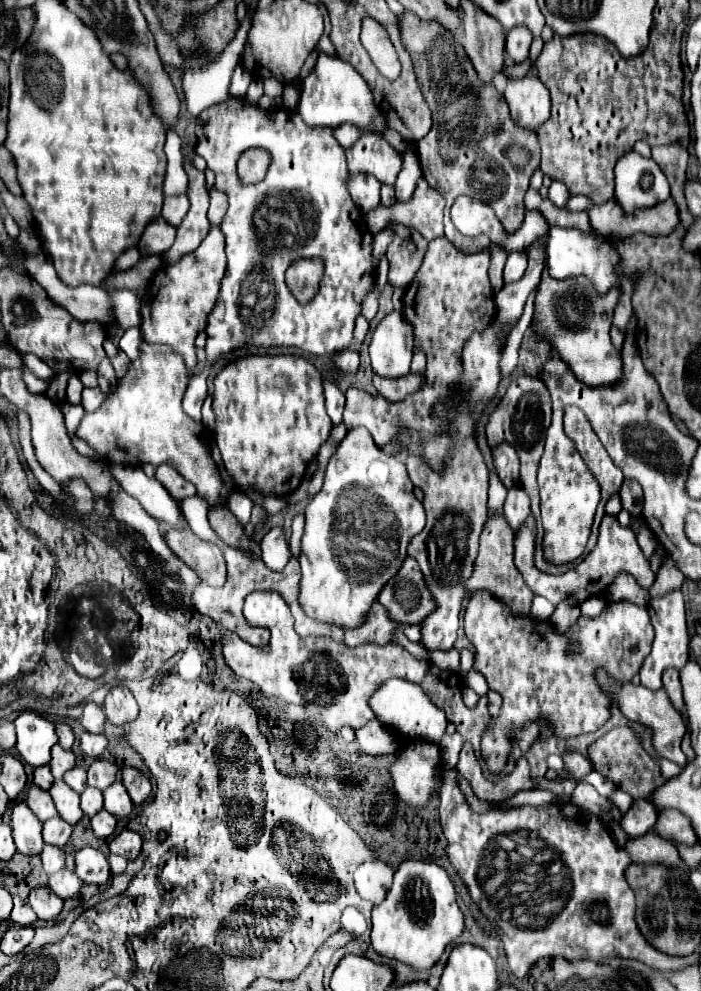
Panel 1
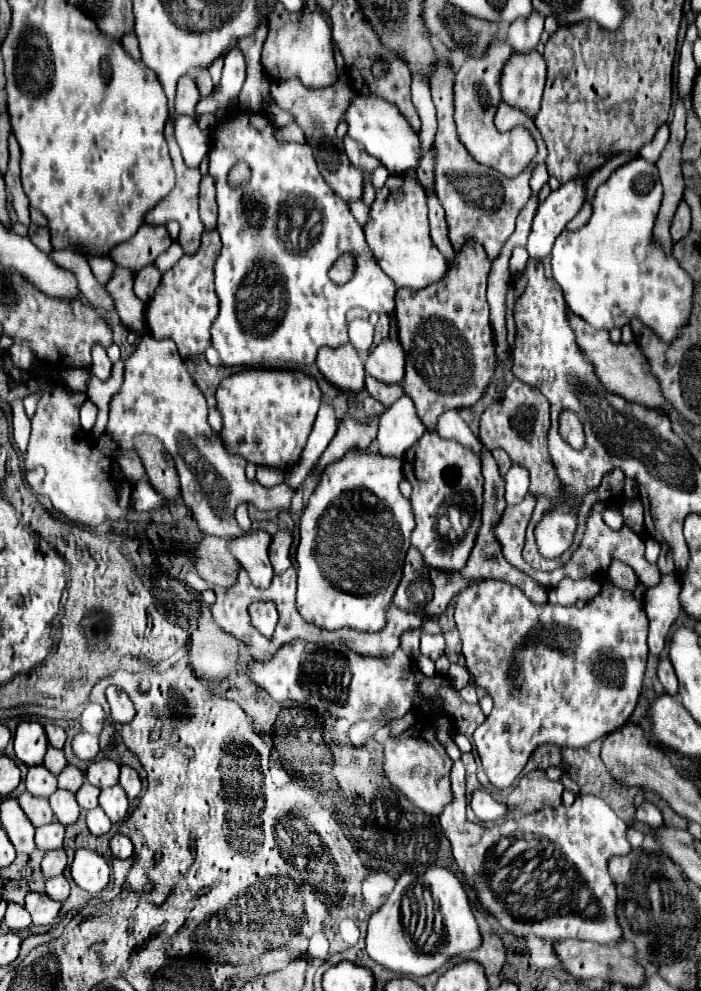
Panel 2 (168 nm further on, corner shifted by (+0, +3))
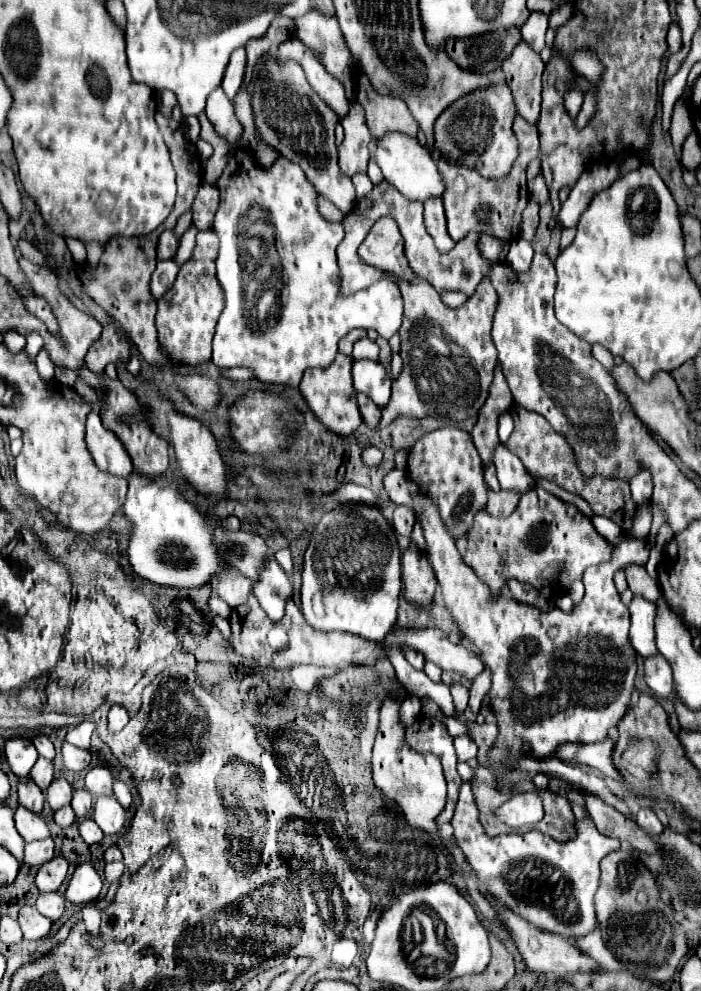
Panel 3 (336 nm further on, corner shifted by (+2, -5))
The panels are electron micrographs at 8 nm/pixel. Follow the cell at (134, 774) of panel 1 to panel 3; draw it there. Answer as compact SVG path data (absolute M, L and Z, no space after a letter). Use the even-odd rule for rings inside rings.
M116 780L116 786L114 786L114 796L118 798L118 802L128 808L130 802L132 802L132 796L130 796L130 788L122 782L122 780Z

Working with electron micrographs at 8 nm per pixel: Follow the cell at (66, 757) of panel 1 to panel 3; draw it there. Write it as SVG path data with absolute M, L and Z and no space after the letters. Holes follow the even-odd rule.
M38 758L28 776L36 782L36 786L38 786L40 790L46 790L46 788L50 786L52 778L54 778L54 766L52 766L52 762L48 762L46 758Z

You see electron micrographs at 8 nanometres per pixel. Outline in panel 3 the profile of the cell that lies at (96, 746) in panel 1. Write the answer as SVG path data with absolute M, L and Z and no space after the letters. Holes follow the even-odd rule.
M68 742L62 744L62 758L64 758L64 768L70 770L70 772L84 772L90 766L90 760L92 760L88 750L76 748Z

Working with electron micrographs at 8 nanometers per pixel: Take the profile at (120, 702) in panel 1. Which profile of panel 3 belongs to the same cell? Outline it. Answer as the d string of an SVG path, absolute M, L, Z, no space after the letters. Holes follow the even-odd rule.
M114 704L108 712L108 724L110 724L110 730L116 732L116 730L122 730L126 724L128 724L128 714L124 708L120 708L118 704Z

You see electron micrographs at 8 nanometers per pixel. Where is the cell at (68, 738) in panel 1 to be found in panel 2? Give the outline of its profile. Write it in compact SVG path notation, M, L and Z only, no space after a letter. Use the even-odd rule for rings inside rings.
M46 722L46 734L48 734L48 742L50 746L54 748L64 748L64 742L66 742L66 732L58 726L58 724L52 724L52 722Z

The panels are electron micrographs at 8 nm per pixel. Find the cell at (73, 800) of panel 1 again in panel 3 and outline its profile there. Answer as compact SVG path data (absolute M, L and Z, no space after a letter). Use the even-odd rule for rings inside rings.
M64 806L64 808L54 812L54 820L60 828L68 828L76 820L76 816L74 816L74 810L70 806Z

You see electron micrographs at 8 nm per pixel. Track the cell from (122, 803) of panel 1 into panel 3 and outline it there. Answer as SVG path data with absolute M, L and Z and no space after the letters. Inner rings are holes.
M114 796L96 798L94 820L96 820L96 824L102 828L102 832L106 836L112 836L112 834L118 834L124 828L126 810L118 804L118 800Z

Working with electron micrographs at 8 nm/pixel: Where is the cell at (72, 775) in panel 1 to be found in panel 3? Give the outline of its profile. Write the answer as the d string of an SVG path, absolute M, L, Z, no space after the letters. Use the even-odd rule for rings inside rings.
M56 778L48 788L46 788L46 802L50 804L52 810L58 810L72 800L72 786L64 778Z

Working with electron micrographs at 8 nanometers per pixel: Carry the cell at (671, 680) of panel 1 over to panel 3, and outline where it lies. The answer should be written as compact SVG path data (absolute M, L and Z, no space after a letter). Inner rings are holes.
M662 654L644 660L644 680L658 698L668 698L674 692L672 668Z

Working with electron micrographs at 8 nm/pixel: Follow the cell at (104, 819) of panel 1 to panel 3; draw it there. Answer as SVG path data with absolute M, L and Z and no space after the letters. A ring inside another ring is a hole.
M86 818L80 822L80 836L84 838L86 844L100 844L104 838L102 830L96 826L96 822L92 818Z

